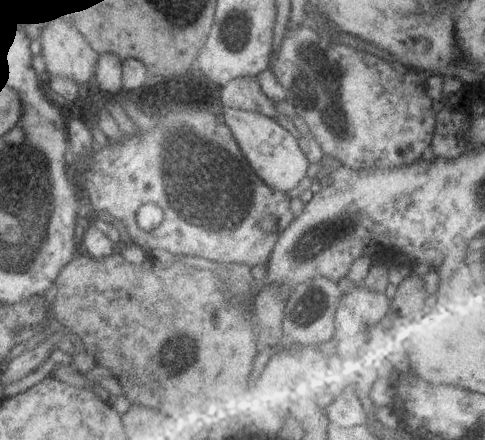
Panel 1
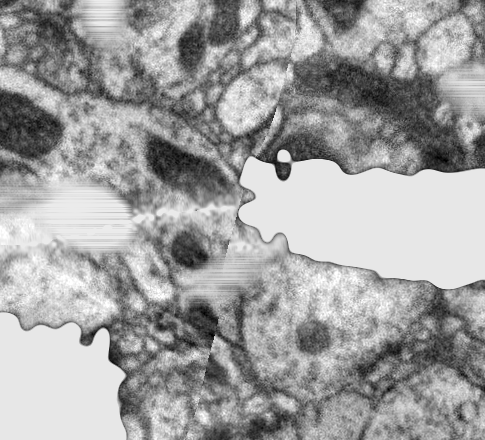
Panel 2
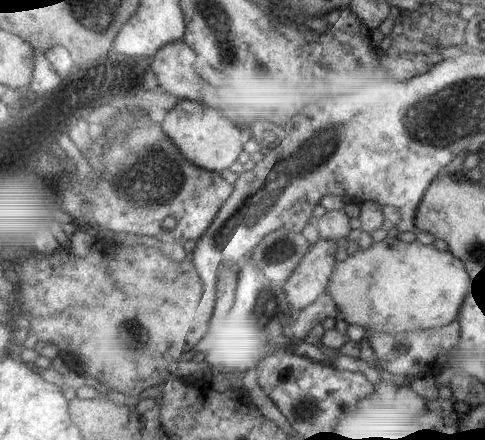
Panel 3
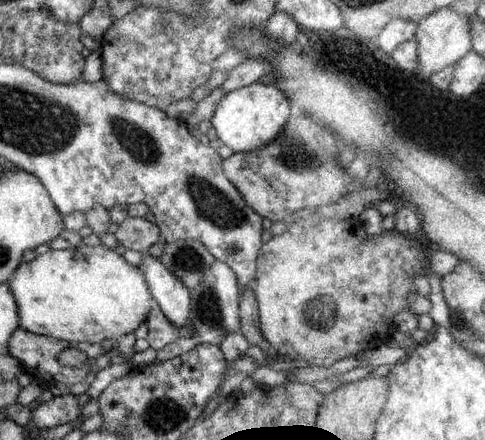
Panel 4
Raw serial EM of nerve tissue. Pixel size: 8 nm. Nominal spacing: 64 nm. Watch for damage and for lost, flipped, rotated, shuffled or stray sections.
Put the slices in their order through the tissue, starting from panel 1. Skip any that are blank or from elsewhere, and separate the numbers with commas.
1, 2, 3, 4

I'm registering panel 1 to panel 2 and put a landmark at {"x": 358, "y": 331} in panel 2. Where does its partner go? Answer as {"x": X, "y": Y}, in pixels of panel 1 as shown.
{"x": 137, "y": 345}

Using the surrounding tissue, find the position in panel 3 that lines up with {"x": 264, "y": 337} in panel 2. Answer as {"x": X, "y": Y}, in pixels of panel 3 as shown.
{"x": 176, "y": 334}

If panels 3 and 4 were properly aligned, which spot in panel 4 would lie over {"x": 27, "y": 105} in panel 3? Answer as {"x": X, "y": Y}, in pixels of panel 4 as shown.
{"x": 429, "y": 82}

